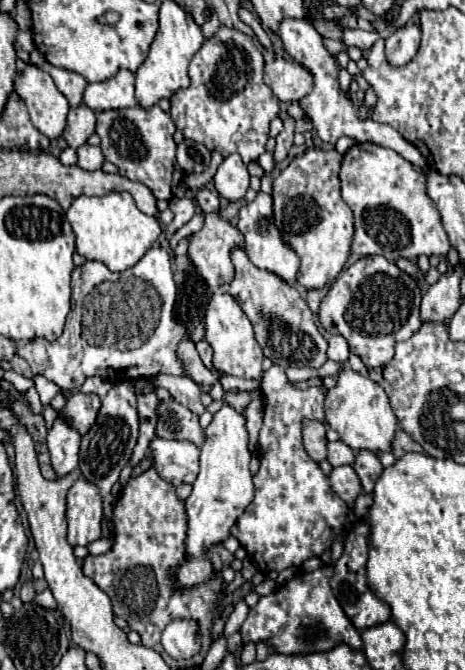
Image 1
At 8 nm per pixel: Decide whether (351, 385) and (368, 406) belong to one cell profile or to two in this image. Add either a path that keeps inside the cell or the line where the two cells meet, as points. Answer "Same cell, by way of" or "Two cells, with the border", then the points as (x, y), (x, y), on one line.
Same cell, by way of (356, 397)

